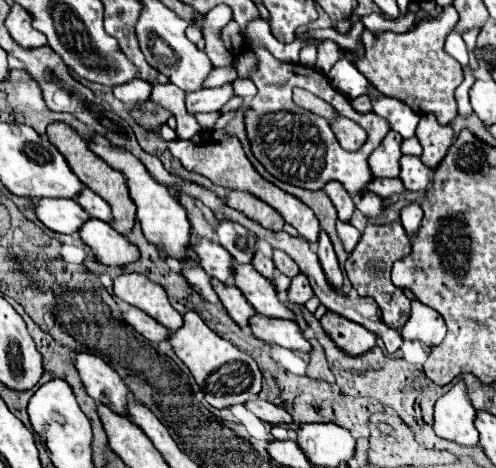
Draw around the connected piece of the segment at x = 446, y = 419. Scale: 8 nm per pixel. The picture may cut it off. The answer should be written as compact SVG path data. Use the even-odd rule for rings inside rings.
M457 382L435 404L433 430L437 436L457 442L461 446L477 446L479 432L475 428L477 410L471 406L465 394L465 384Z

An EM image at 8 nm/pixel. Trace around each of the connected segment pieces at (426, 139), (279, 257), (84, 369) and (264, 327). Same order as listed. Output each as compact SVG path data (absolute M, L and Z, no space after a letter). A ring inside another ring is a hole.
M425 114L417 126L417 134L415 134L423 146L423 152L421 152L421 162L435 170L441 160L445 158L451 142L453 142L453 128L451 126L441 126L435 116L431 114Z
M275 250L275 254L273 254L273 262L275 262L275 266L277 266L277 270L279 272L283 272L285 276L289 276L289 278L293 278L293 276L297 276L301 270L299 270L299 266L283 252L283 250Z
M75 352L75 366L87 388L87 394L93 400L105 404L111 412L119 416L129 418L129 388L109 364L99 360L99 356L91 356L89 352Z
M253 314L249 318L249 326L255 338L269 342L269 344L279 344L281 348L293 350L293 352L303 352L309 354L311 346L299 332L299 326L293 320L283 320L283 318L267 318L261 314Z

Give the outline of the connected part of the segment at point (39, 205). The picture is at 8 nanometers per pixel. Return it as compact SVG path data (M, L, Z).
M39 198L35 200L35 214L49 230L69 236L77 236L79 224L89 220L87 212L83 212L77 202L67 198Z

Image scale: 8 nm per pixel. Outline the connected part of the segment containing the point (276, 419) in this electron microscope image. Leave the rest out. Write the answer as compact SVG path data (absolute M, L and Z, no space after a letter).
M255 398L255 400L247 400L243 404L249 412L253 412L257 418L261 418L263 422L269 422L269 424L279 424L279 426L287 426L291 424L291 416L287 410L283 410L281 406L275 406L267 400L261 400L261 398Z

